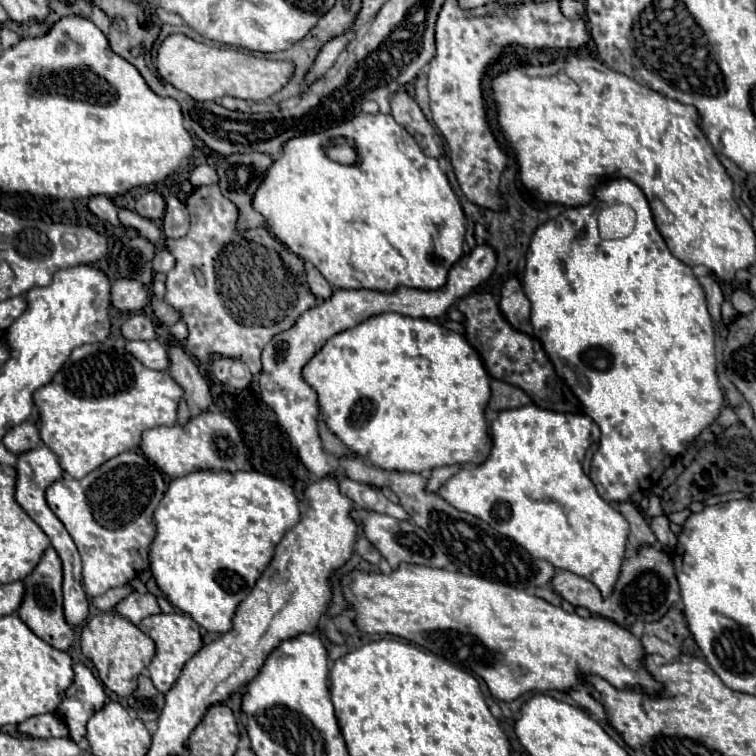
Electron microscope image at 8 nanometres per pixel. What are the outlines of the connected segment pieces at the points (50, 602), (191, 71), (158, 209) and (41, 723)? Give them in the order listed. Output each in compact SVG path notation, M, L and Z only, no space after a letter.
M49 546L39 560L37 568L33 574L29 574L25 580L27 592L23 598L23 604L19 608L19 618L47 644L51 644L57 650L67 652L71 642L73 642L73 630L71 626L63 620L63 598L61 598L61 582L63 582L63 570L61 570L61 558L57 556L55 548Z
M171 34L159 46L157 54L159 74L175 88L187 92L199 102L219 100L223 96L235 96L251 102L261 102L279 92L295 72L293 62L287 60L267 60L253 54L237 52L233 48L217 48L195 42L185 34Z
M145 192L137 200L135 210L137 210L137 214L141 214L141 216L145 216L149 220L159 222L163 218L163 212L165 212L165 200L157 192Z
M43 714L43 716L33 716L31 720L25 720L23 724L17 726L21 734L27 734L31 738L67 738L69 728L57 714Z

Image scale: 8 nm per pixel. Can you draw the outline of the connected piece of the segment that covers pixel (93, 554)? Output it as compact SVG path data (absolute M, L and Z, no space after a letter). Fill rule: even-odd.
M123 452L81 480L63 476L61 480L57 480L55 484L51 484L47 488L49 508L65 524L67 532L71 534L71 538L81 554L83 588L89 598L103 596L109 588L125 586L133 578L137 578L139 572L149 568L149 550L147 548L157 534L155 522L153 522L153 512L157 510L159 502L163 500L165 490L167 490L167 484L163 480L163 474L157 470L157 466L153 462L149 462L143 454L137 454L137 452Z

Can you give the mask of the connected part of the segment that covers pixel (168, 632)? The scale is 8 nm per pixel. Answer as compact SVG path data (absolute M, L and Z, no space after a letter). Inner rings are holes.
M159 614L159 616L149 616L147 620L143 620L139 624L139 628L155 642L157 652L147 668L147 676L153 680L155 688L159 692L169 692L173 688L173 684L177 682L183 666L187 664L187 660L191 660L203 646L203 636L201 636L201 628L199 624L187 616L187 614Z

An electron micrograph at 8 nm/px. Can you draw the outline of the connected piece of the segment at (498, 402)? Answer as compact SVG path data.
M501 380L491 382L491 402L489 402L489 406L493 410L511 410L511 408L527 406L527 404L531 404L531 398L521 388L515 388L515 386L501 382Z

